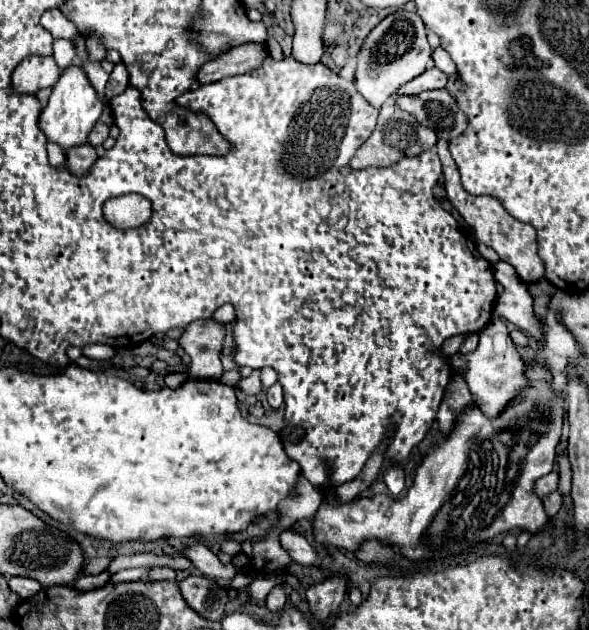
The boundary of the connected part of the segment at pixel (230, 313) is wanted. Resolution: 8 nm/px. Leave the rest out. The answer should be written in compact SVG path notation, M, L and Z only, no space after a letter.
M223 305L223 307L219 307L215 313L213 313L213 319L215 321L219 321L219 323L231 323L233 319L235 319L235 309L233 309L233 305Z

